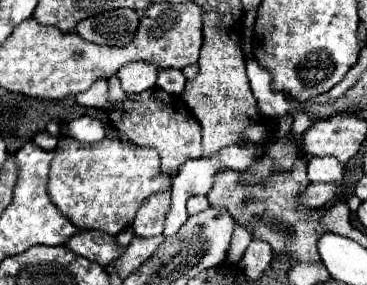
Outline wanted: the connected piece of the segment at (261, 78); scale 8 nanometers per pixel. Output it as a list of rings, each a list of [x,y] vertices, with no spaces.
[[[254,58],[248,60],[248,78],[250,78],[254,98],[256,98],[256,106],[260,114],[264,116],[270,116],[270,118],[284,116],[286,112],[294,108],[312,108],[314,104],[314,100],[308,100],[306,104],[298,104],[298,102],[288,100],[284,94],[274,92],[270,84],[270,74],[264,68],[260,68],[260,64]]]

